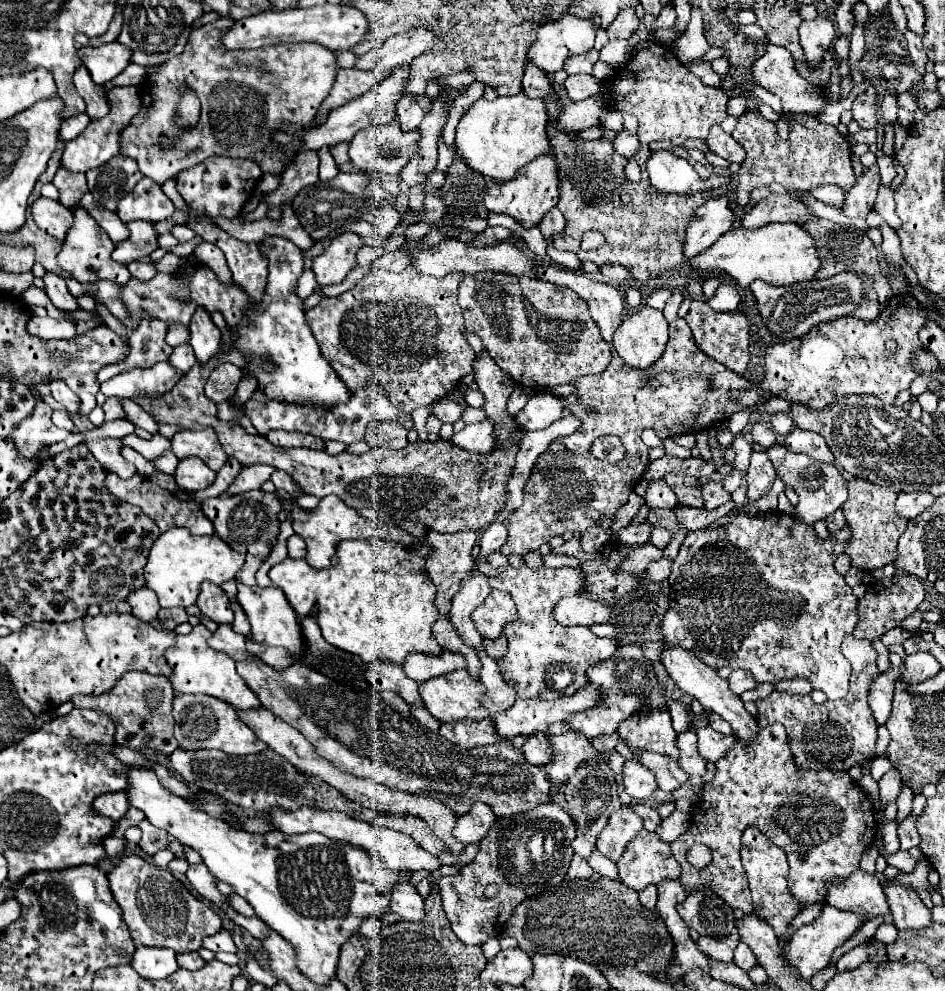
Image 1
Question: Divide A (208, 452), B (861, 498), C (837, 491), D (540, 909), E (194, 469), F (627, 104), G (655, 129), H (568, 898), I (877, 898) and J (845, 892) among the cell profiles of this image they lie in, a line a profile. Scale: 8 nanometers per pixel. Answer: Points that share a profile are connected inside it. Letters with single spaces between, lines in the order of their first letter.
A
B
C
D H
E
F G
I J

